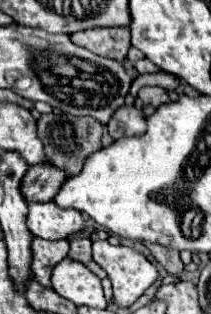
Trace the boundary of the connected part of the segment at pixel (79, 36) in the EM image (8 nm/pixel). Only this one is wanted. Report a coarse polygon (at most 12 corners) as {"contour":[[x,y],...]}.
{"contour":[[88,28],[72,42],[98,56],[126,60],[128,28]]}

